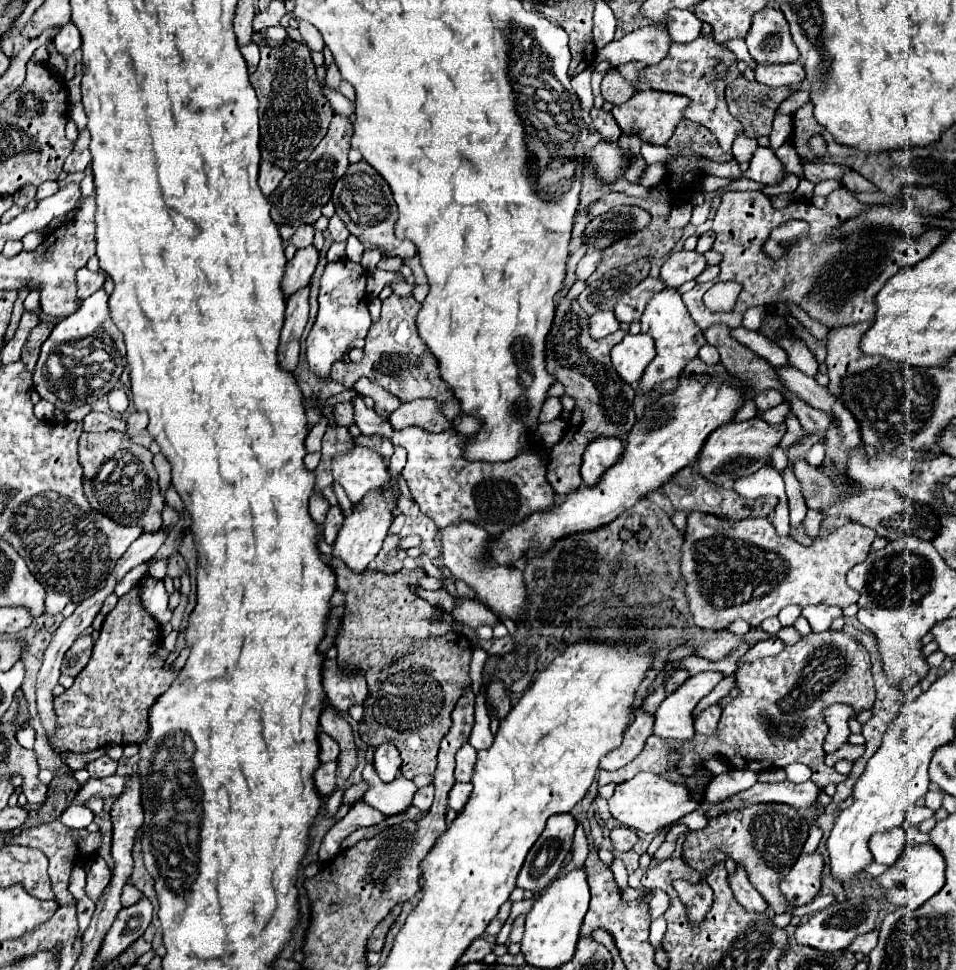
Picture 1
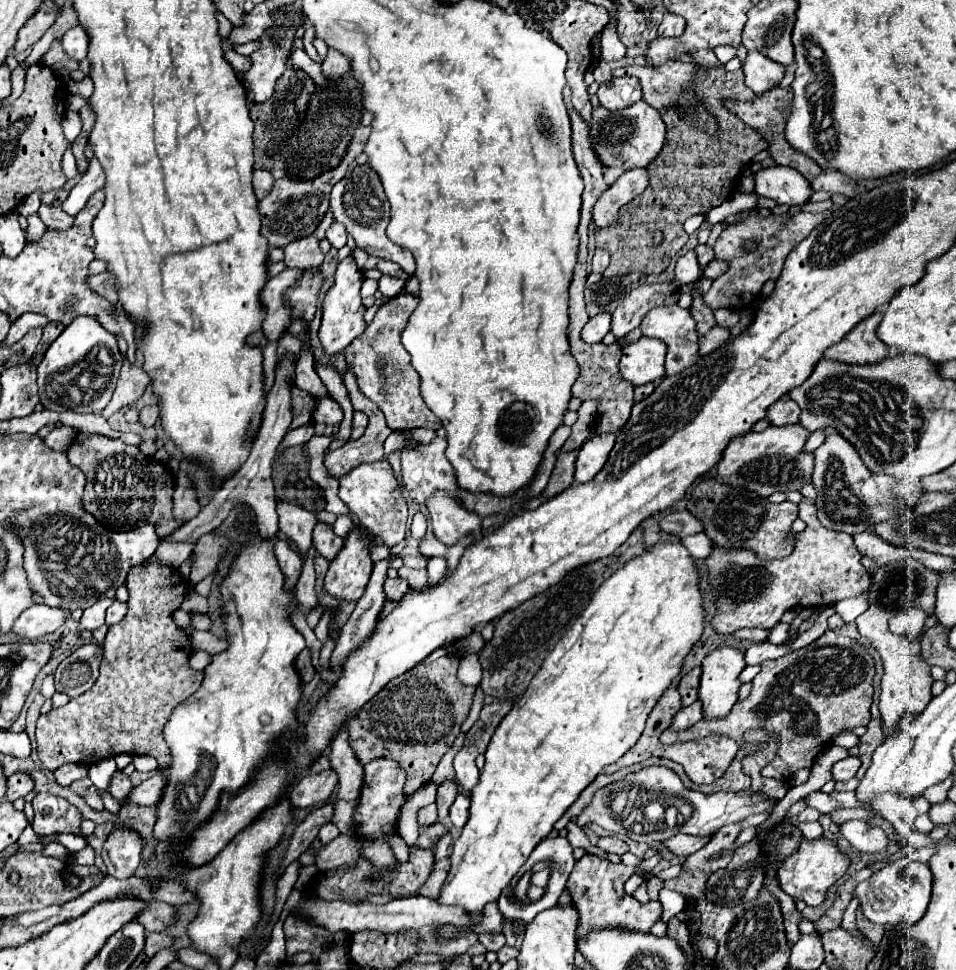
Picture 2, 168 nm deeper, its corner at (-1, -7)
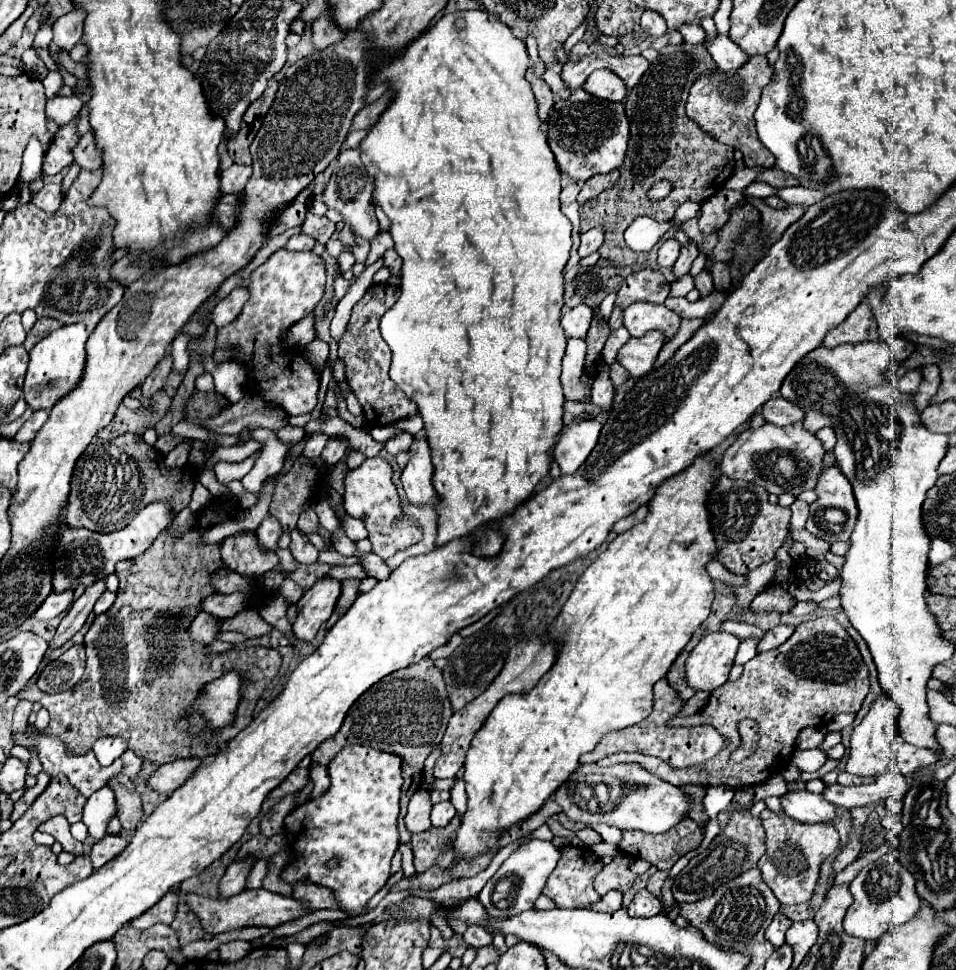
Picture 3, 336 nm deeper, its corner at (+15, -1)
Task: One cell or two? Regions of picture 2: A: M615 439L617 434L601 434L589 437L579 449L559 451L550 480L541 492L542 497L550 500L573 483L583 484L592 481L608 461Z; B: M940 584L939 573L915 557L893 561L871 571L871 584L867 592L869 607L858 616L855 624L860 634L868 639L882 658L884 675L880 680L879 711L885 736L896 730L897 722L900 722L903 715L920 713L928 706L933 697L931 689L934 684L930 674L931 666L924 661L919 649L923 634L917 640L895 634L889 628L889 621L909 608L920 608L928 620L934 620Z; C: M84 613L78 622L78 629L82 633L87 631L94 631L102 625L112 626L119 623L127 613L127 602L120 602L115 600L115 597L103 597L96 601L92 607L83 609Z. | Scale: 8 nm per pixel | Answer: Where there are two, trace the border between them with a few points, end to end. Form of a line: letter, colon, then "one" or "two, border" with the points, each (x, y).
A: two, border (579, 449), (574, 461), (573, 476), (575, 482)
B: one
C: two, border (114, 600), (107, 606), (105, 611), (105, 623)

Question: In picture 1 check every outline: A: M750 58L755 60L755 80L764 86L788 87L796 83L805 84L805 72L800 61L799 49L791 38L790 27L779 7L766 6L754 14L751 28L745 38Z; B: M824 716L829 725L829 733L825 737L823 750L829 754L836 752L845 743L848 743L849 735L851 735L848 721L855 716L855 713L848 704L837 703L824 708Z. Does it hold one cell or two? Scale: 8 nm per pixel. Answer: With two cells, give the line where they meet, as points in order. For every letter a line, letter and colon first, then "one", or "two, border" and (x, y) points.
A: two, border (799, 61), (778, 63), (757, 64)
B: one

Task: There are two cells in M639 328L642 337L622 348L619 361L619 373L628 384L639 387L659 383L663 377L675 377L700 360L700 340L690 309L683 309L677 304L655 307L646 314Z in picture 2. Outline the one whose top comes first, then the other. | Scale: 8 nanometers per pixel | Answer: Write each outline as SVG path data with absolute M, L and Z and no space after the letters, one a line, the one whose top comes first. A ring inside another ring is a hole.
M677 304L655 307L646 314L639 328L642 330L642 336L658 338L666 344L665 377L675 377L677 373L683 372L688 366L695 365L696 361L700 360L700 340L696 331L696 321L692 318L690 309L683 309Z
M640 337L622 348L619 373L634 387L657 382L665 377L666 344L658 338Z

